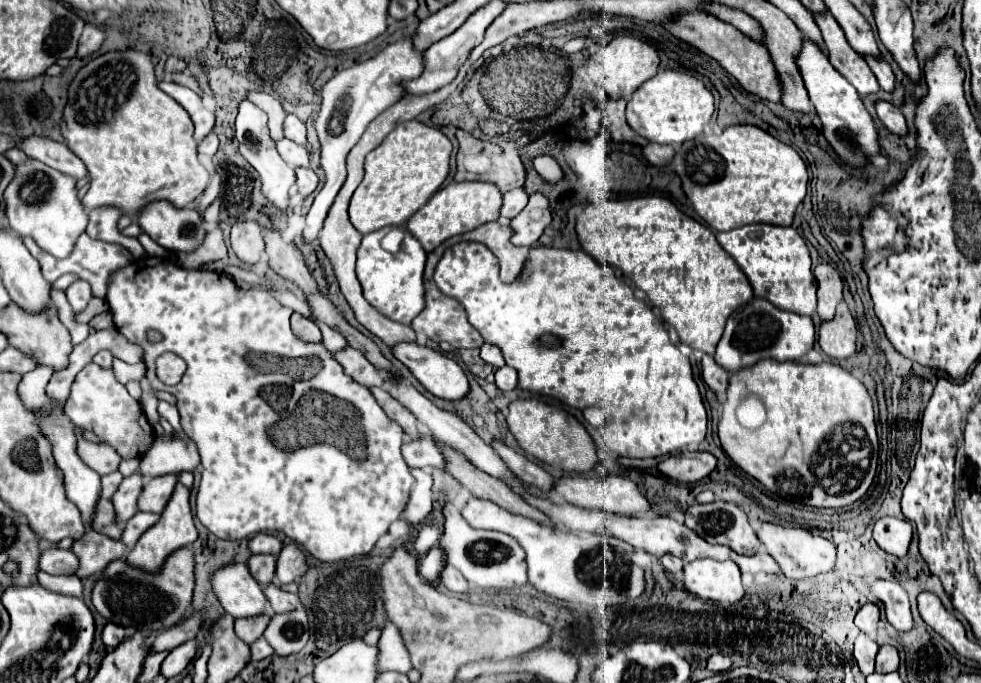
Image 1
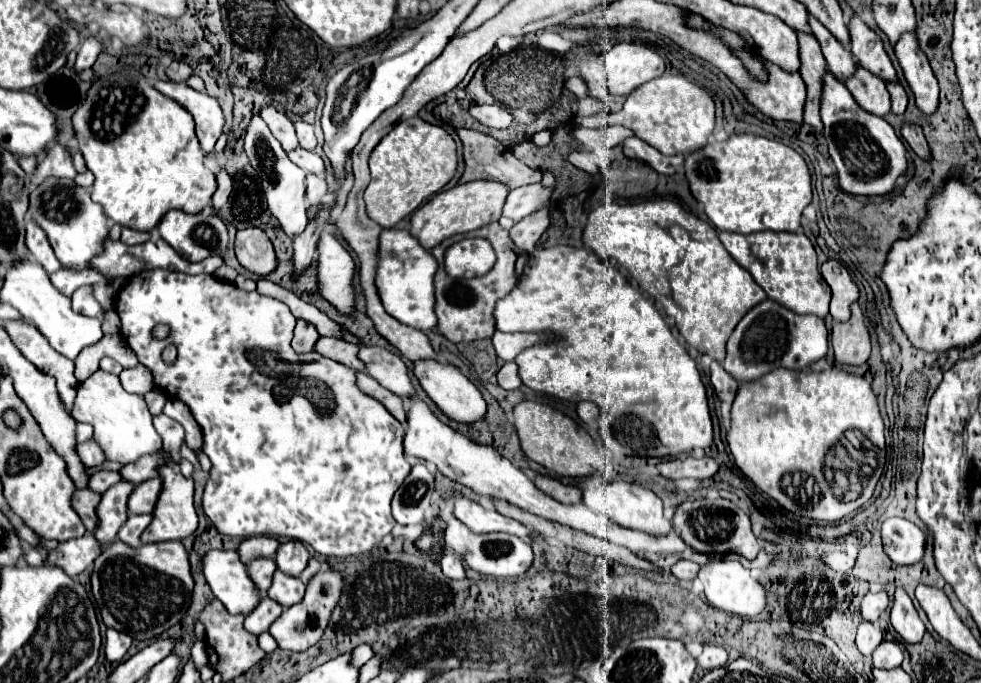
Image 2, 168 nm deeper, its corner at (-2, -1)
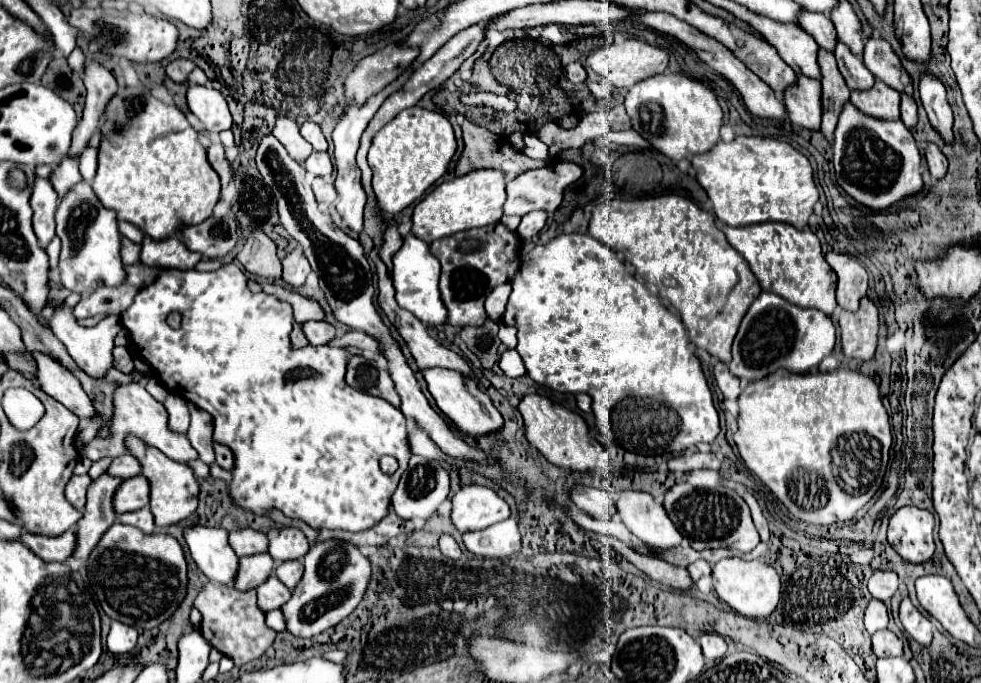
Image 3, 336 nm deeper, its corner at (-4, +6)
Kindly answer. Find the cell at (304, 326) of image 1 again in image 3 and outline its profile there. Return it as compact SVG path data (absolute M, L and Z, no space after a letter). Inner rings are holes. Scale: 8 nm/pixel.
M294 324L294 330L292 330L292 334L290 334L290 340L292 340L292 346L294 348L304 348L304 346L308 346L308 340L306 340L306 336L304 336L304 332L302 332L302 324Z

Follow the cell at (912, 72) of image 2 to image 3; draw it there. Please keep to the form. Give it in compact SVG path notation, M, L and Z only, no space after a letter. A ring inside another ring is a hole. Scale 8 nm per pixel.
M930 72L920 76L920 100L924 110L928 112L930 124L942 134L946 142L952 142L952 110L946 100L946 88L942 80Z

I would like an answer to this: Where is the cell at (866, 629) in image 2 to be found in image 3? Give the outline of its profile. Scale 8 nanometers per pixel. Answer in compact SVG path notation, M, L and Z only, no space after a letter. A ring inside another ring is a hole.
M870 600L866 614L864 614L864 626L870 634L888 628L888 612L880 600Z

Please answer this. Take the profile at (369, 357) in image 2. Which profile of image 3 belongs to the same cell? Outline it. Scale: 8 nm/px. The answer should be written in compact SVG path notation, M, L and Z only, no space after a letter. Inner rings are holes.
M350 330L350 332L334 338L330 344L332 344L332 346L340 346L340 348L356 346L356 348L360 348L360 350L370 350L370 352L374 352L376 356L382 356L380 342L374 340L372 336L368 336L366 332L360 332L360 330Z

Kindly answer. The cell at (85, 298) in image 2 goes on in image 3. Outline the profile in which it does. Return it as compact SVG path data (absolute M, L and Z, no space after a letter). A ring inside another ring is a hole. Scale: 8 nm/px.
M122 284L118 288L98 288L92 296L82 296L82 300L74 306L76 318L90 318L96 314L122 314L136 296L138 288L130 284Z

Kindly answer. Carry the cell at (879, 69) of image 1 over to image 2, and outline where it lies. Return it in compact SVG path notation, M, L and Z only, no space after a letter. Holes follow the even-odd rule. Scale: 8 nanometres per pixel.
M886 83L888 91L890 91L890 97L892 97L892 111L896 115L902 115L906 111L906 105L908 105L908 99L906 99L906 91L902 89L900 83Z

